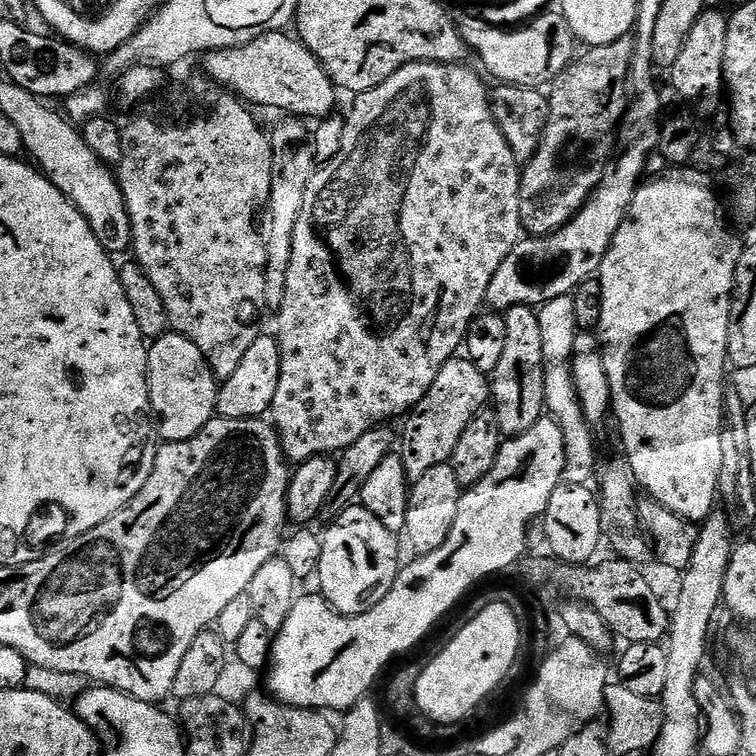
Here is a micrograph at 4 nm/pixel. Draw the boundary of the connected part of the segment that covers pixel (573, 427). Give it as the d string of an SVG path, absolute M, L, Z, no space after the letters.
M569 296L552 299L539 307L539 326L541 327L542 352L544 364L545 409L562 426L566 442L566 466L564 480L572 484L585 484L591 481L596 464L596 446L592 436L593 429L584 416L581 402L577 396L572 374L572 359L575 356L574 342L580 333L576 320L575 299Z

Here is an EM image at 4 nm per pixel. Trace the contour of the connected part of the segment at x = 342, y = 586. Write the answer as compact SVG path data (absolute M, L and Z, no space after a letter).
M356 502L343 508L335 517L336 521L322 532L320 542L320 561L316 576L320 580L319 595L327 600L329 606L343 616L366 614L394 586L402 567L400 544L397 533L386 530L370 510Z

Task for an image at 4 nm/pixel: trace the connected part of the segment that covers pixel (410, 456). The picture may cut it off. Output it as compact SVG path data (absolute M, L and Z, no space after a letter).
M460 354L447 360L442 370L438 370L438 378L434 378L430 390L403 421L404 441L401 444L399 441L398 455L402 466L406 466L409 481L422 478L422 474L426 474L426 470L434 470L434 466L449 463L454 446L458 446L466 426L470 426L470 422L474 422L478 413L485 411L489 404L490 380L486 373Z

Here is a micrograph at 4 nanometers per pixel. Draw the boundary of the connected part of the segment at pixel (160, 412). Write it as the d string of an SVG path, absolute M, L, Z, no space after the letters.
M167 331L163 336L157 336L151 341L148 349L148 397L152 403L152 412L158 421L158 436L161 441L169 440L189 440L194 438L194 434L198 434L198 430L202 430L202 426L206 426L216 416L216 390L218 381L214 373L210 370L210 366L206 362L206 358L202 356L202 350L198 350L198 346L194 342L190 342L190 338L180 336L174 331Z

